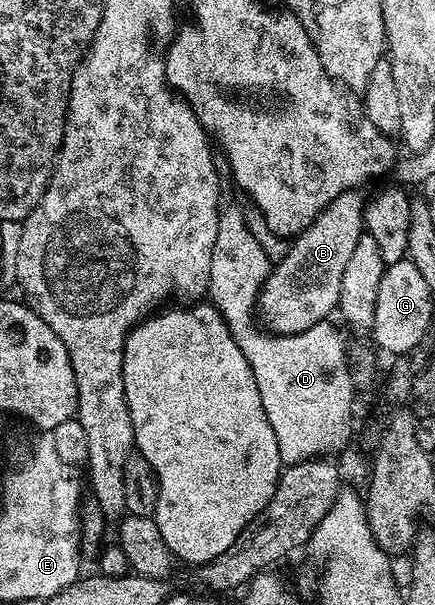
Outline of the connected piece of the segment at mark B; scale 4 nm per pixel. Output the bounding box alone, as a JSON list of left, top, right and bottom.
[258,187,366,335]

